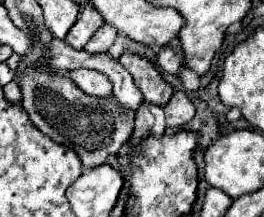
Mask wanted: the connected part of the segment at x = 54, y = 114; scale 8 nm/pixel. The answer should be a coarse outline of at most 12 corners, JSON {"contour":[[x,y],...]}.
{"contour":[[58,71],[18,81],[34,127],[84,167],[134,131],[116,97],[86,95]]}

